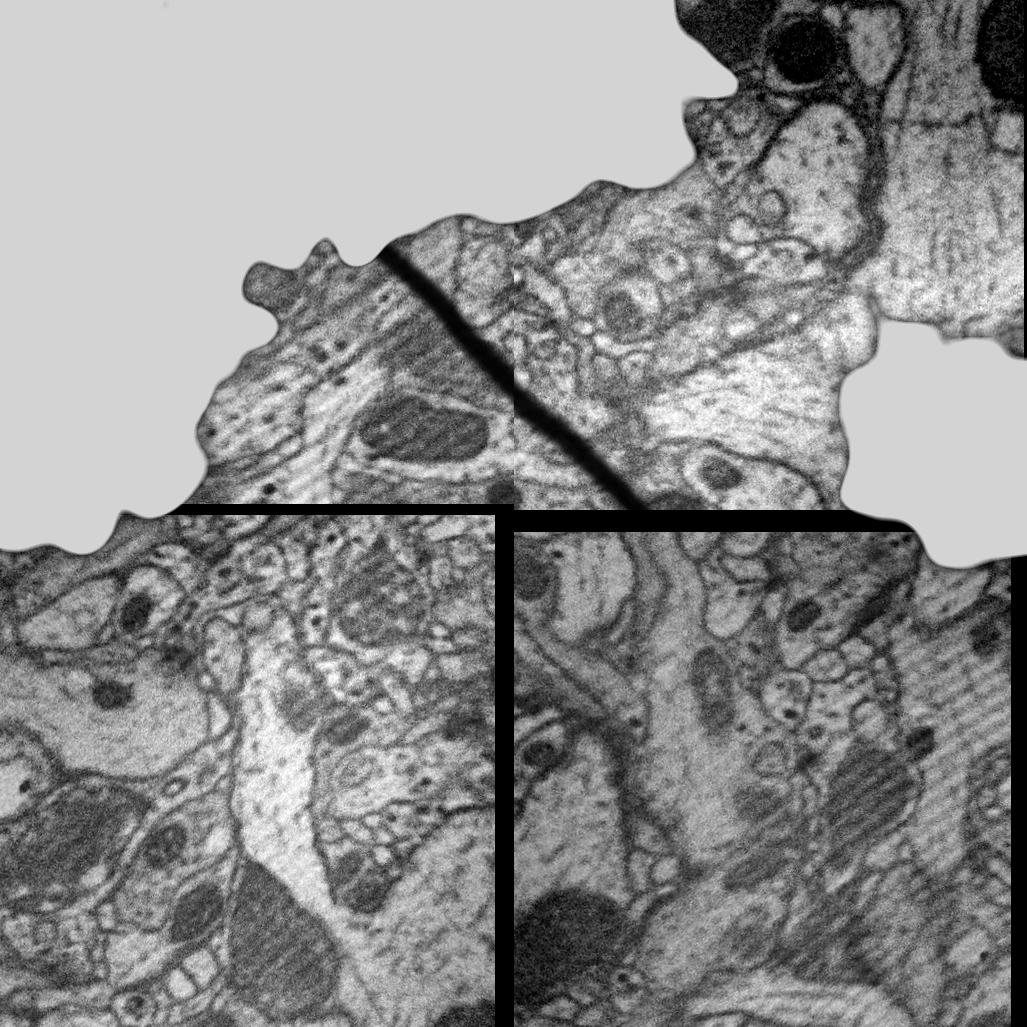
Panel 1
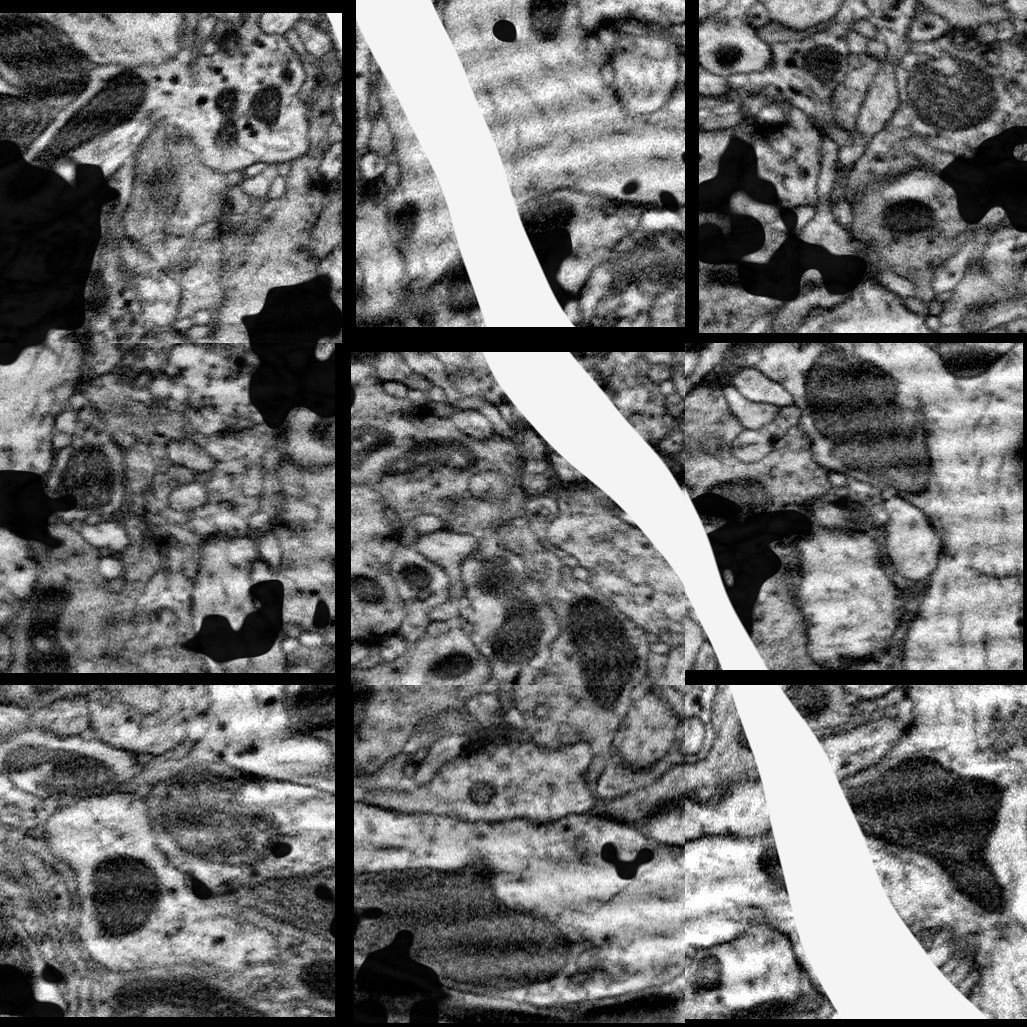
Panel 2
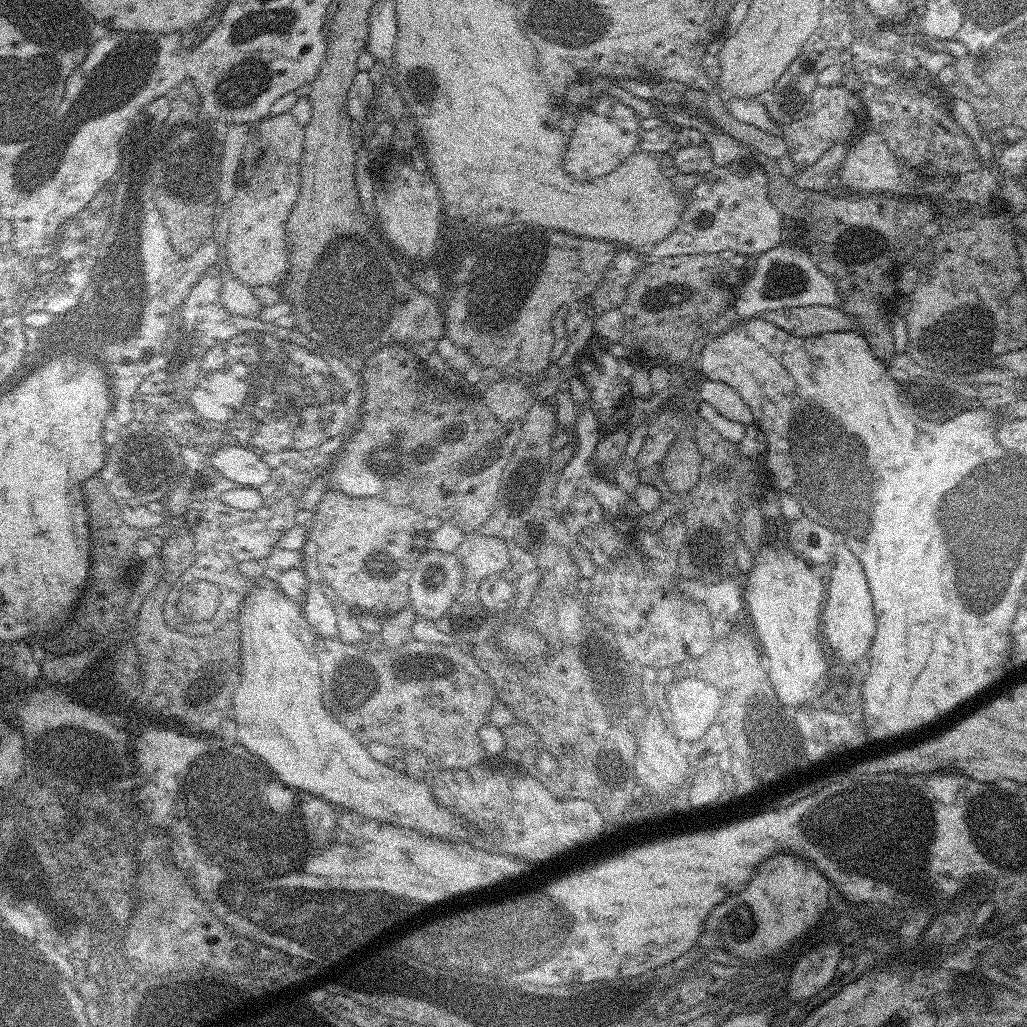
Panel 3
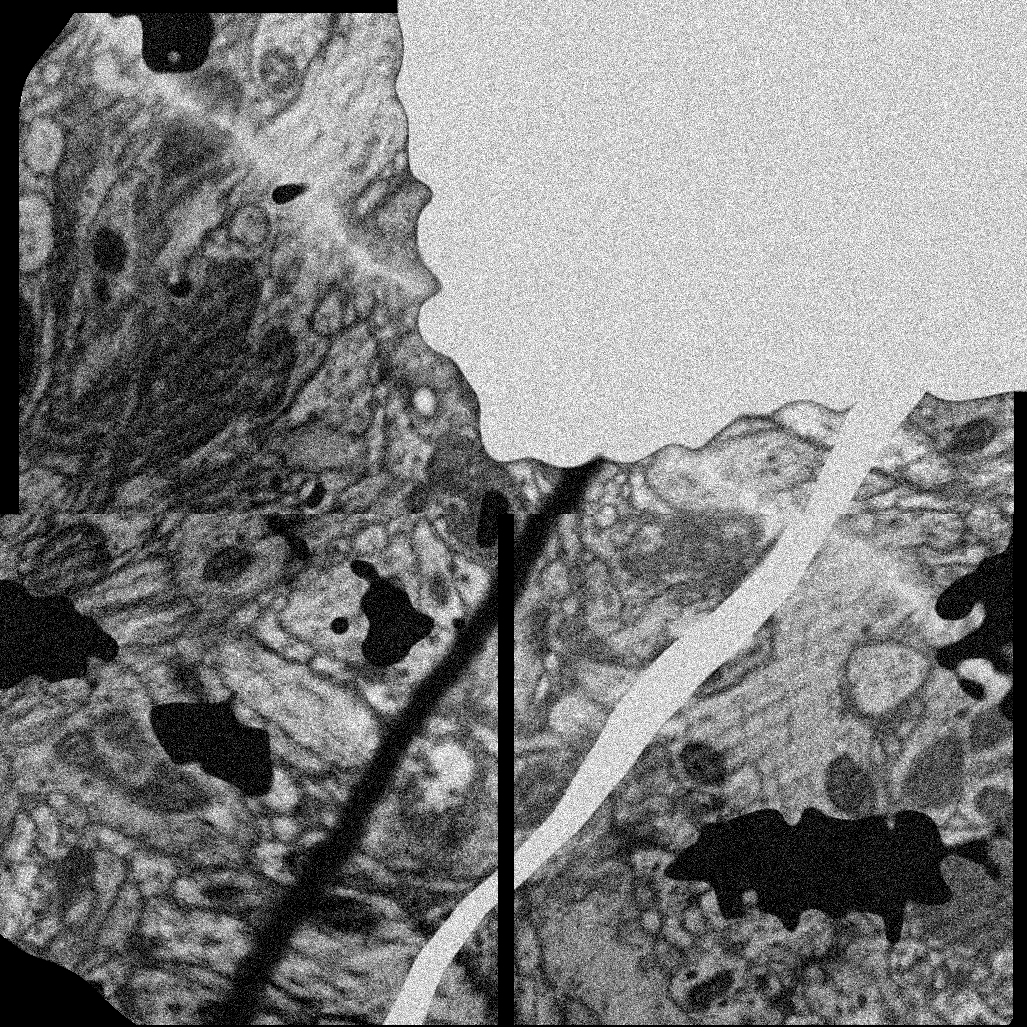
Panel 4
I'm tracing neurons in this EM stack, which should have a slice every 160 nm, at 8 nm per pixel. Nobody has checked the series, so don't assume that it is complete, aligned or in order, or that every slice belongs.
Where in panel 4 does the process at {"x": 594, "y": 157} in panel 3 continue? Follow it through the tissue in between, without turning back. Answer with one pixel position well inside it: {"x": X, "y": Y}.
{"x": 882, "y": 674}

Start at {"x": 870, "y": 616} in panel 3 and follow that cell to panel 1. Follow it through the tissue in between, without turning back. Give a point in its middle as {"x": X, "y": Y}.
{"x": 874, "y": 37}

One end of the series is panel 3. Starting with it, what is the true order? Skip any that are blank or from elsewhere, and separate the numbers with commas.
3, 2, 4, 1

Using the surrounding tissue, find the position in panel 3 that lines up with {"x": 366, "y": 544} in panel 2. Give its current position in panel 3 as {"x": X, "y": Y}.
{"x": 385, "y": 533}

